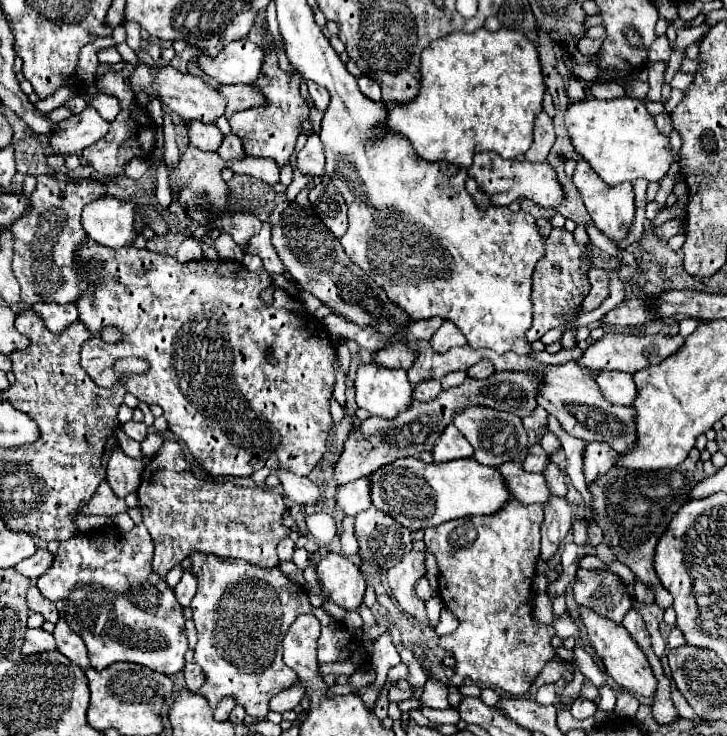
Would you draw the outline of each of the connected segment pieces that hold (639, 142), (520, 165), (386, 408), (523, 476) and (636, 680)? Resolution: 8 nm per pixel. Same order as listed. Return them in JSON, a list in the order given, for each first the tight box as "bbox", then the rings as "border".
[{"bbox":[565,94,673,186],"border":[[[589,94],[581,102],[567,106],[565,128],[571,136],[575,154],[585,158],[585,162],[609,186],[635,178],[645,178],[649,182],[661,180],[673,160],[669,138],[659,134],[653,116],[637,98],[623,96],[615,100],[597,100]]]},{"bbox":[469,152,565,208],"border":[[[481,152],[473,160],[473,164],[469,168],[469,176],[473,176],[477,180],[479,188],[485,190],[493,198],[493,204],[497,204],[497,206],[509,206],[519,196],[525,196],[545,208],[557,208],[565,200],[561,182],[557,180],[557,174],[553,172],[553,166],[549,166],[549,162],[541,162],[541,164],[533,162],[531,164],[527,160],[523,160],[523,162],[503,160],[499,154]]]},{"bbox":[355,364,413,418],"border":[[[365,364],[357,370],[355,400],[373,416],[395,418],[413,402],[413,386],[405,370]]]},{"bbox":[497,462,549,504],"border":[[[505,462],[497,468],[511,492],[523,504],[545,504],[549,498],[549,488],[543,474],[529,474],[521,470],[521,462]]]},{"bbox":[579,606,657,696],"border":[[[579,606],[579,618],[583,622],[583,626],[587,628],[587,636],[589,636],[589,644],[593,646],[593,650],[597,652],[597,656],[603,660],[607,674],[621,684],[623,688],[641,694],[641,696],[653,696],[655,688],[657,688],[657,680],[653,676],[653,670],[645,658],[645,654],[641,652],[641,648],[633,642],[631,634],[617,622],[611,622],[605,616],[599,616],[597,612]]]}]

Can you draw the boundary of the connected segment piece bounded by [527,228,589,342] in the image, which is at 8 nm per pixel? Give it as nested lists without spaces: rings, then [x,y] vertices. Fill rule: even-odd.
[[[553,228],[545,244],[545,256],[537,262],[533,272],[533,290],[531,290],[533,326],[527,330],[529,342],[539,340],[551,328],[557,328],[559,314],[581,306],[583,298],[589,292],[589,280],[587,274],[581,272],[581,260],[583,260],[583,246],[575,242],[573,234],[569,234],[563,228],[559,230]]]

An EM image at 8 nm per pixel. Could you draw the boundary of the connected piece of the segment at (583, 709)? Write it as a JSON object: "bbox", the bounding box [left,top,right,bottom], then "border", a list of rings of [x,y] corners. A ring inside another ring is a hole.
{"bbox":[571,698,595,720],"border":[[[577,698],[573,704],[571,704],[571,714],[575,720],[585,720],[587,716],[593,716],[595,714],[595,704],[591,700],[583,700],[583,698]]]}

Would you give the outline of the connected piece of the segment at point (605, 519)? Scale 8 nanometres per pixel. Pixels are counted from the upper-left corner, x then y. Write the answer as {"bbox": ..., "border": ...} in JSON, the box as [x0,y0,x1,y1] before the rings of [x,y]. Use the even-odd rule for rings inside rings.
{"bbox":[589,447,700,608],"border":[[[693,447],[687,460],[673,468],[673,470],[653,470],[653,472],[633,472],[613,468],[607,476],[601,476],[595,484],[589,486],[593,494],[593,508],[595,508],[595,522],[603,528],[605,542],[615,550],[619,562],[627,564],[633,574],[655,590],[655,602],[661,608],[669,608],[673,604],[673,596],[661,584],[653,560],[655,548],[661,538],[661,532],[667,530],[671,518],[689,498],[695,462],[700,459],[700,452]]]}

